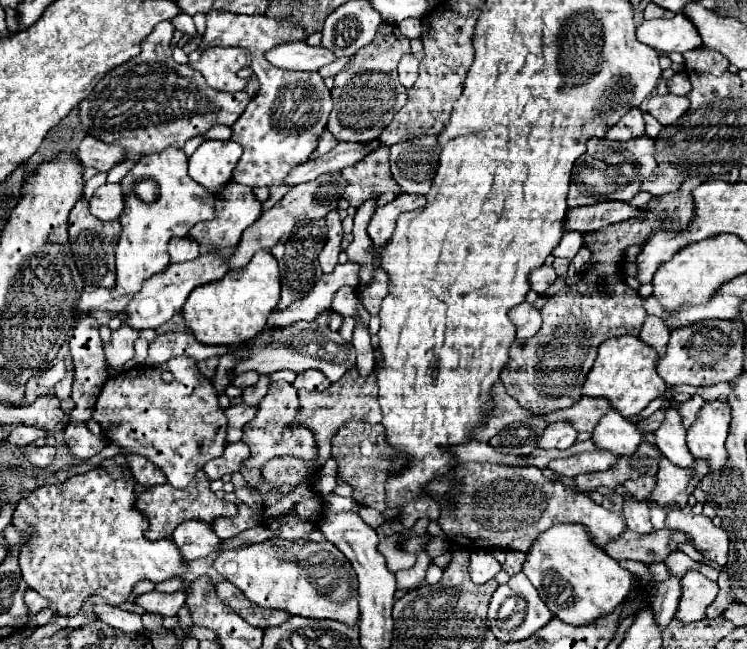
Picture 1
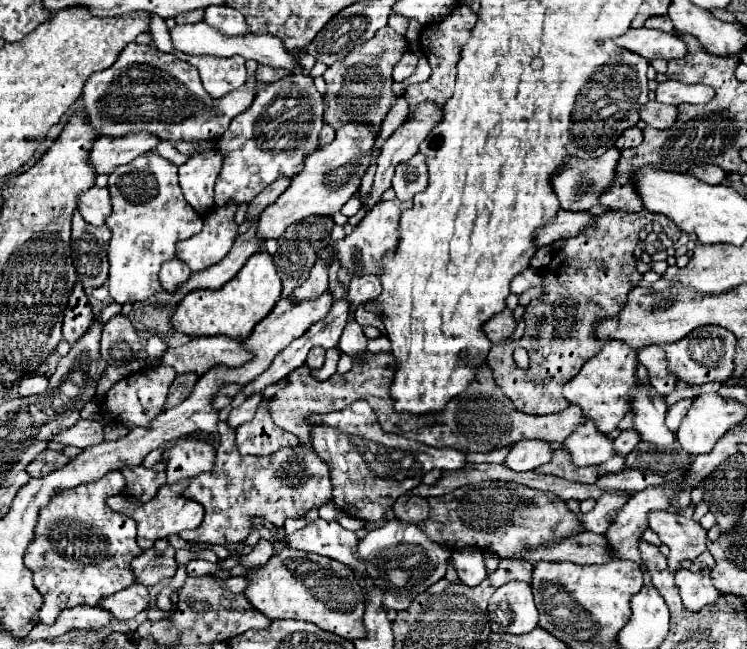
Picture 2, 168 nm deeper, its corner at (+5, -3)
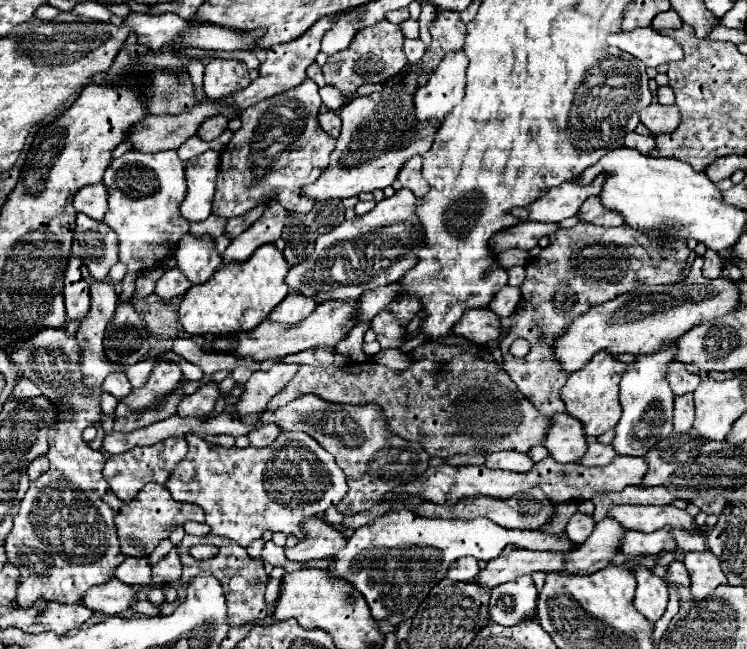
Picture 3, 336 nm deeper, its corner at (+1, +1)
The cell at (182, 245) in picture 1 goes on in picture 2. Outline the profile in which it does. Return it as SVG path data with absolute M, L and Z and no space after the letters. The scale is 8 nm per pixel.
M178 258L162 264L160 282L166 292L174 292L178 288L178 284L188 280L188 276L190 276L190 268L186 268L186 264L182 264L182 260L178 260Z

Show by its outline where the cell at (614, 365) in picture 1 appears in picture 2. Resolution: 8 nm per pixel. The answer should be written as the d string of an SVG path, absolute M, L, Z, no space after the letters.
M610 340L594 358L590 358L582 366L582 370L572 380L568 380L564 384L564 398L570 404L578 404L582 408L584 416L588 416L590 420L596 422L600 432L610 434L612 430L618 428L620 420L630 410L628 394L630 394L630 390L634 390L638 386L636 366L638 366L636 352L628 344L624 344L622 340Z

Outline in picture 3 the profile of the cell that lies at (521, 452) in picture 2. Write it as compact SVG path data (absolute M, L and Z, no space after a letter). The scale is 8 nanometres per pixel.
M504 450L504 452L494 452L490 456L486 456L484 462L486 468L492 470L508 470L508 472L526 472L530 470L534 464L528 458L528 454L518 454L514 450Z

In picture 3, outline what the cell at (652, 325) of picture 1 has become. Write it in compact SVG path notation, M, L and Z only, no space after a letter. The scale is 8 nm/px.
M674 362L668 368L668 382L670 382L672 390L676 392L676 396L680 396L680 394L694 392L696 386L700 384L700 376L698 374L690 374L682 362Z

